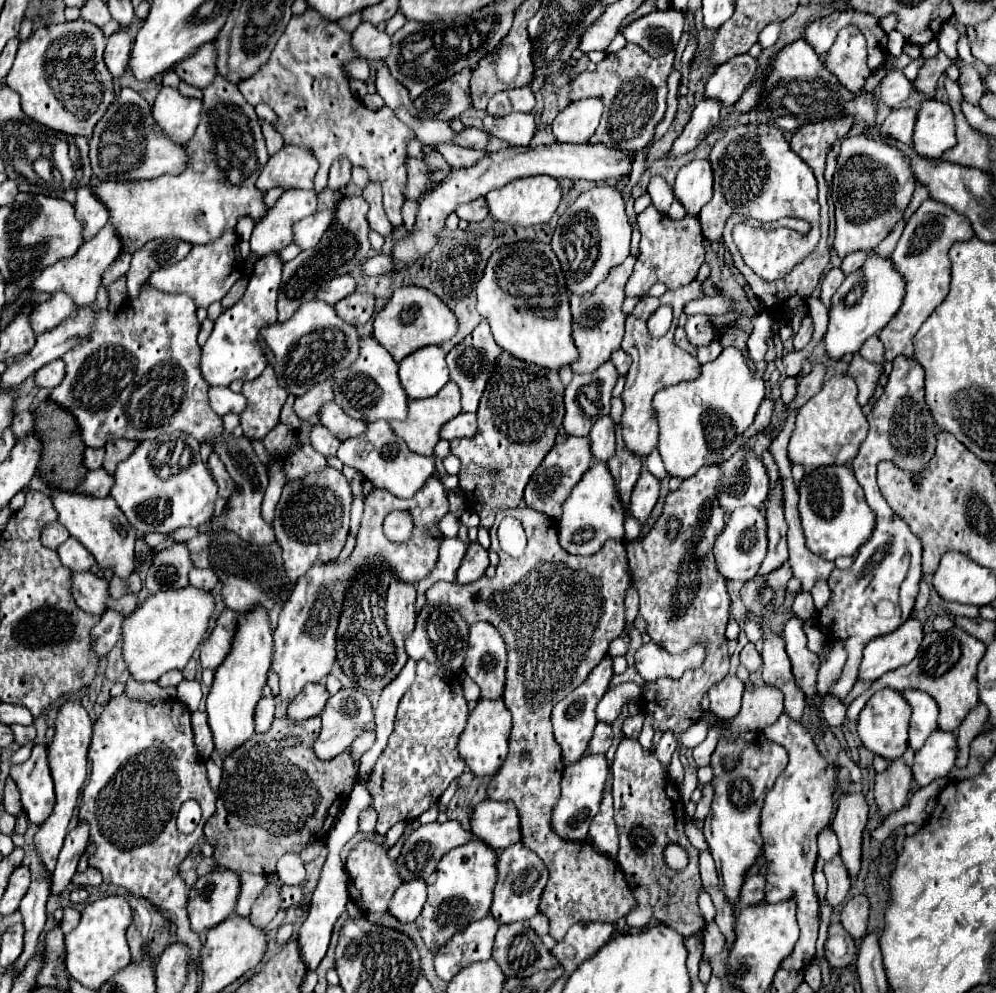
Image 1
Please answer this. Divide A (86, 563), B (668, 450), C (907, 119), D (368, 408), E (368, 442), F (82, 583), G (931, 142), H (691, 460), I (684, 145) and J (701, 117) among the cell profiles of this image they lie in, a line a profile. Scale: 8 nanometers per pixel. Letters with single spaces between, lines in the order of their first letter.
A
B H
C
D
E
F
G
I J

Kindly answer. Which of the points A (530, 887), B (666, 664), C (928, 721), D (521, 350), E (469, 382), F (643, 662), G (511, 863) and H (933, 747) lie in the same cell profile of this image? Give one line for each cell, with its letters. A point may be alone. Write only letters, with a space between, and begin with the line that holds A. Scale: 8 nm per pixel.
A G
B F
C
D
E
H

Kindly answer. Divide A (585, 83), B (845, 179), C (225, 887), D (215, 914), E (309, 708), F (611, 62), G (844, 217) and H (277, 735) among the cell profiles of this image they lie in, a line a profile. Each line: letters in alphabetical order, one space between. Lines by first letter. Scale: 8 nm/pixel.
A F
B G
C D
E
H

